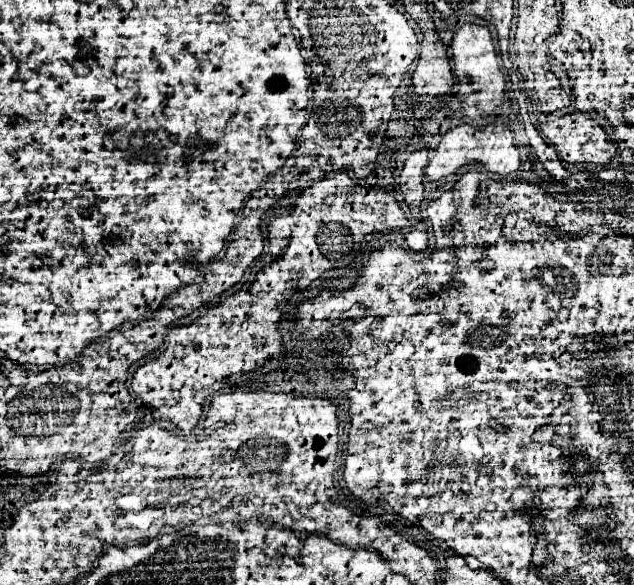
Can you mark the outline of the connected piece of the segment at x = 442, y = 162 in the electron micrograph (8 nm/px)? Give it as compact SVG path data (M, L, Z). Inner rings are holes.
M460 125L456 129L450 129L438 149L434 151L432 159L424 167L424 173L430 181L442 181L448 175L454 175L462 165L470 163L480 163L486 167L490 173L498 175L512 175L514 171L520 169L520 153L518 147L514 145L514 135L506 125L486 125L486 127L470 127L470 125Z

